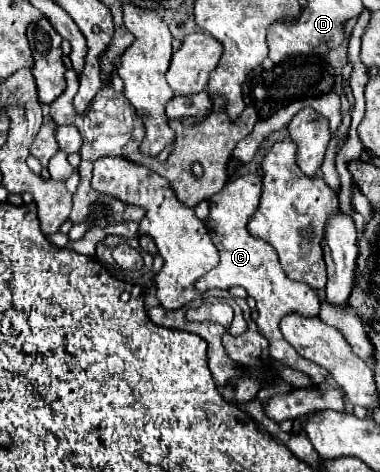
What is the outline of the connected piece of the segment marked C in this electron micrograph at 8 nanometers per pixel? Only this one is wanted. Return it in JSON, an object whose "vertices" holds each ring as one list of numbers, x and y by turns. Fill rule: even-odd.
{"vertices":[[246,173,246,175,242,175,234,181,228,181,218,195,210,197,210,201,208,201,210,215,206,219,206,229,212,237,212,243,220,251,220,263,210,273,202,275,194,283,194,287,200,293,210,291,210,289,228,289,228,287,234,287,234,285,244,287,246,293,256,299,256,307,258,307,258,313,260,313,260,319,256,319,256,325,258,325,260,333,270,343,270,357,278,359,280,363,284,363,292,369,304,371,318,385,326,379,326,371,320,365,314,365,314,363,302,359,294,351,294,347,284,341,278,323,286,313,292,313,292,311,302,313,302,315,318,315,320,301,318,301,318,295,312,287,306,287,306,283,292,281,284,275,284,269,278,261,276,251,266,241,262,241,258,237,252,237,248,233,246,223,248,223,248,217,258,207,260,193,262,193,262,177,254,175,254,173]]}

